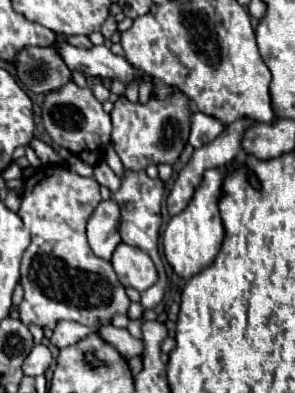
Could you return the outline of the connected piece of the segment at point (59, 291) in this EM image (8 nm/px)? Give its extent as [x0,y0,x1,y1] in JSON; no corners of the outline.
[19,166,129,328]

